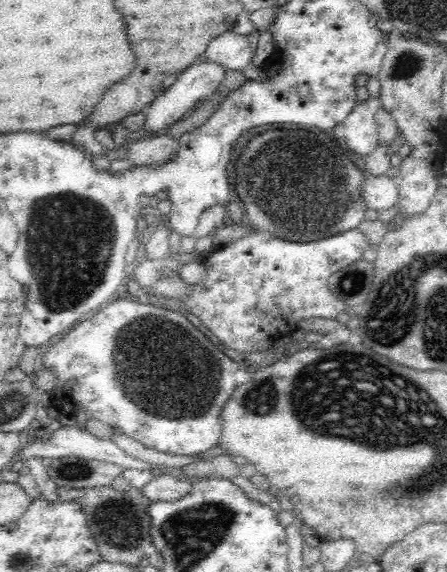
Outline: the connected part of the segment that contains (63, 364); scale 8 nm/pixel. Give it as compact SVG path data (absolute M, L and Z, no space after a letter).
M119 299L115 303L105 303L96 313L90 314L80 320L81 323L75 323L67 332L50 342L50 346L41 358L38 366L49 368L57 383L53 395L51 395L51 404L57 405L61 413L65 415L74 415L80 409L90 413L91 422L97 421L106 423L113 427L119 427L123 435L142 443L147 449L154 449L161 453L171 455L199 455L214 453L214 446L217 445L221 437L221 409L229 397L235 391L235 372L239 369L235 360L229 358L223 351L213 345L213 342L200 332L185 316L177 311L172 311L170 307L157 307L155 303L133 303L127 299Z

